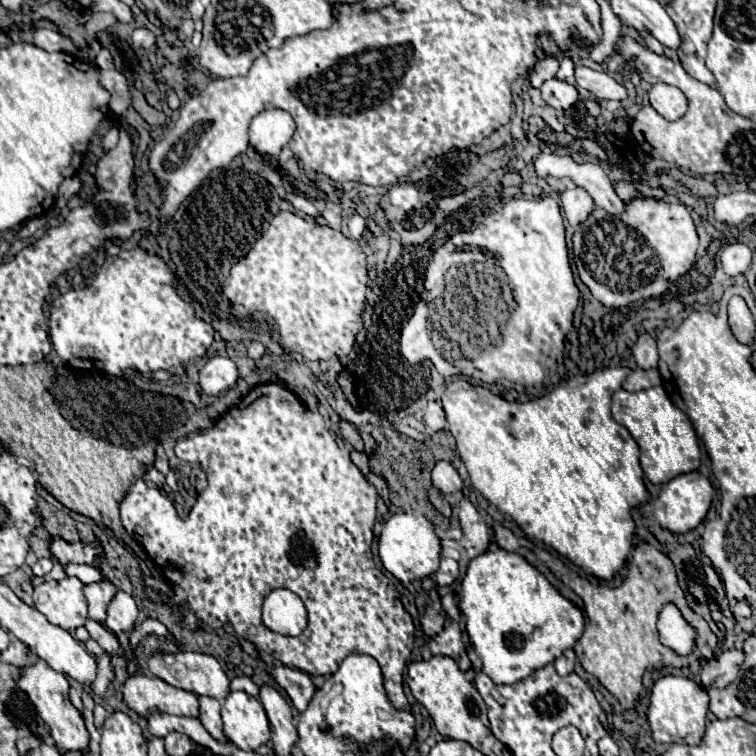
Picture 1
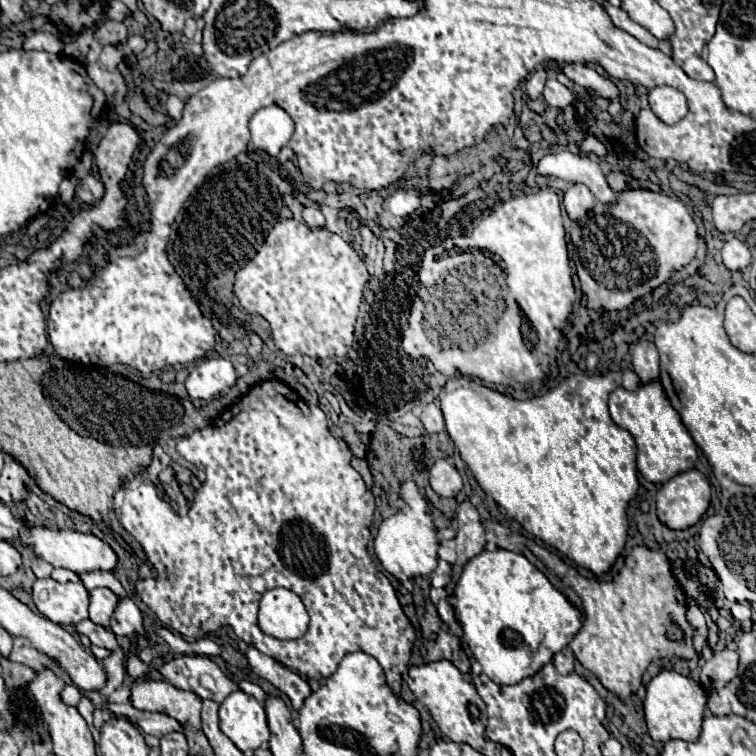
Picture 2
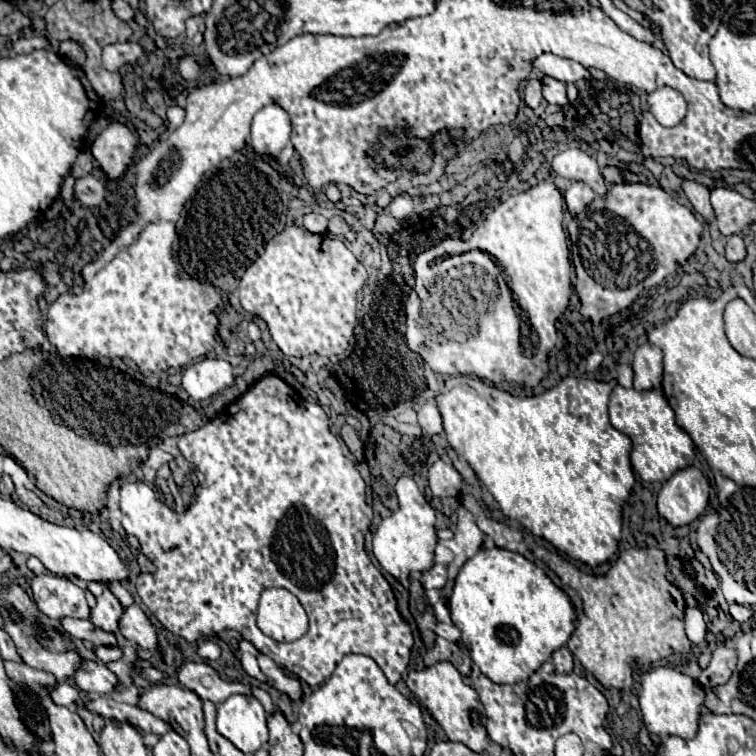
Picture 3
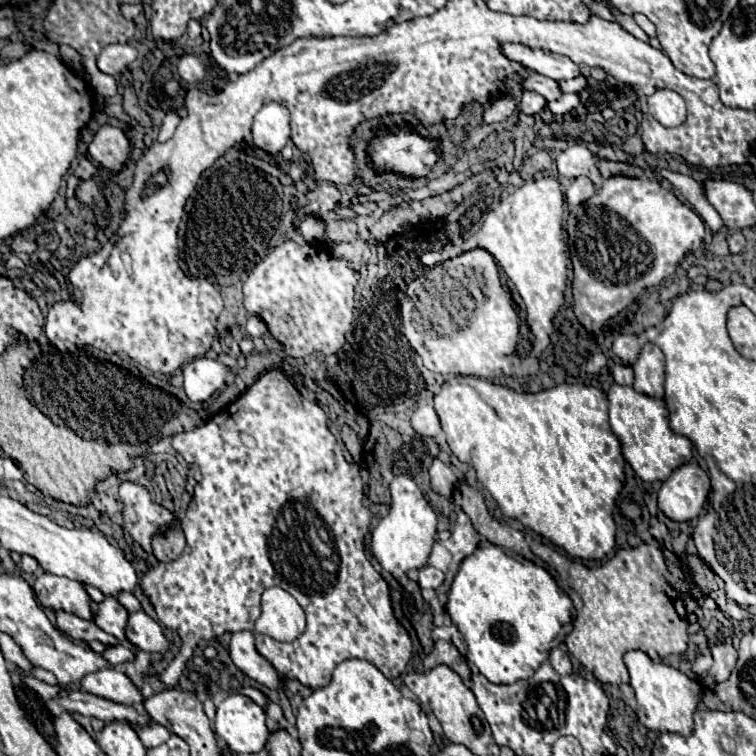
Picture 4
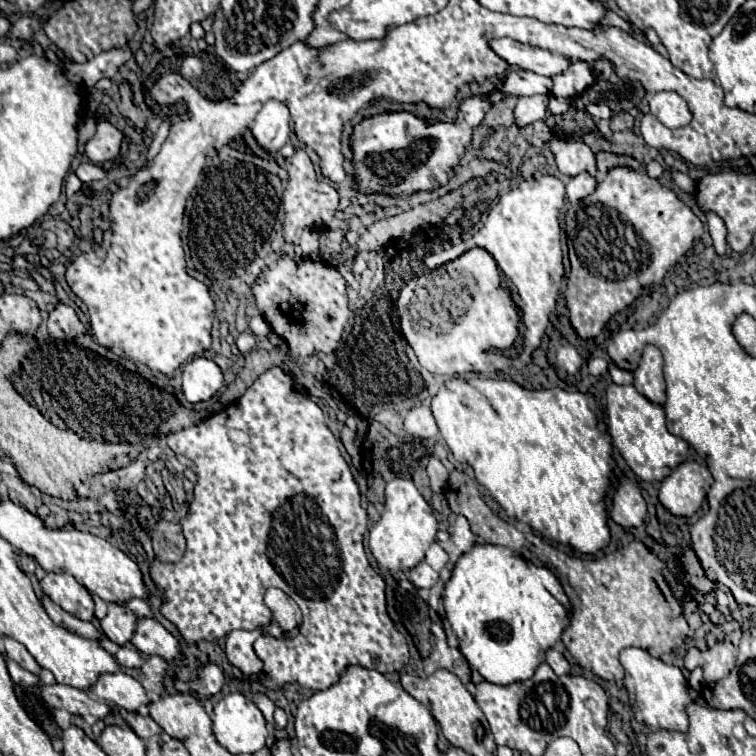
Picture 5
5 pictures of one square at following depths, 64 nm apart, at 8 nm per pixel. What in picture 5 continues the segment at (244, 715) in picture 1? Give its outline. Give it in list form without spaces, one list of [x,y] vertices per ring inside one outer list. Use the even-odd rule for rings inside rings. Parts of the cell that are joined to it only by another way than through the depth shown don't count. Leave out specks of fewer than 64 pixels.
[[[240,692],[216,702],[212,730],[216,740],[232,754],[258,752],[268,736],[262,712]]]

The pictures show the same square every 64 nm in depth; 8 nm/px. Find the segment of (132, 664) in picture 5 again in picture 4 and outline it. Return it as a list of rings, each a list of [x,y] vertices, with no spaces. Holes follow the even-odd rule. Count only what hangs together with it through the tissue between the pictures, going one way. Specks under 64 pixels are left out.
[[[122,644],[106,648],[106,650],[102,652],[102,656],[104,656],[104,660],[108,660],[112,666],[122,664],[122,662],[128,662],[128,660],[134,658],[134,654],[130,652],[130,648],[126,648],[126,646],[122,646]]]

